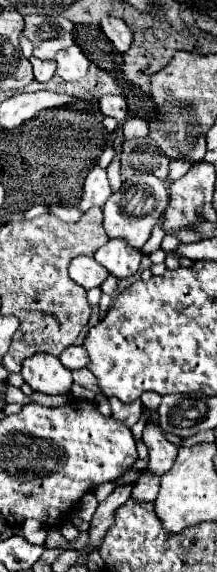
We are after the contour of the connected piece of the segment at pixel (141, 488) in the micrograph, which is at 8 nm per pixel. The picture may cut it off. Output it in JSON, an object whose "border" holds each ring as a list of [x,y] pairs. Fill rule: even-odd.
{"border":[[[141,475],[141,479],[133,485],[131,491],[131,499],[139,501],[139,503],[149,503],[157,497],[157,483],[161,477],[157,479],[149,479],[149,475]]]}

